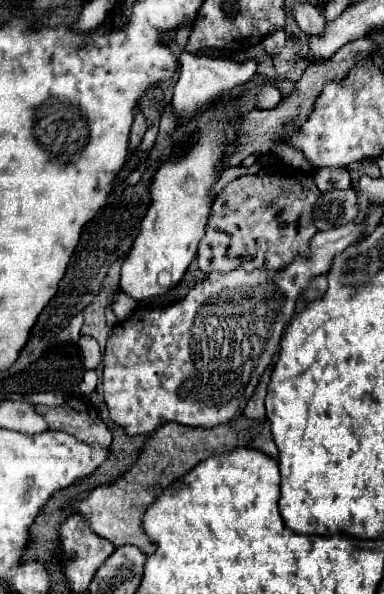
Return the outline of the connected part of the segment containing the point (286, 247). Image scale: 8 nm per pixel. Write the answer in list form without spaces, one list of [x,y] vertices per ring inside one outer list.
[[[278,165],[256,175],[244,175],[228,183],[218,195],[208,219],[206,237],[198,247],[198,265],[204,273],[242,269],[280,271],[298,255],[308,253],[308,241],[318,233],[312,225],[312,209],[320,197],[310,173]]]

